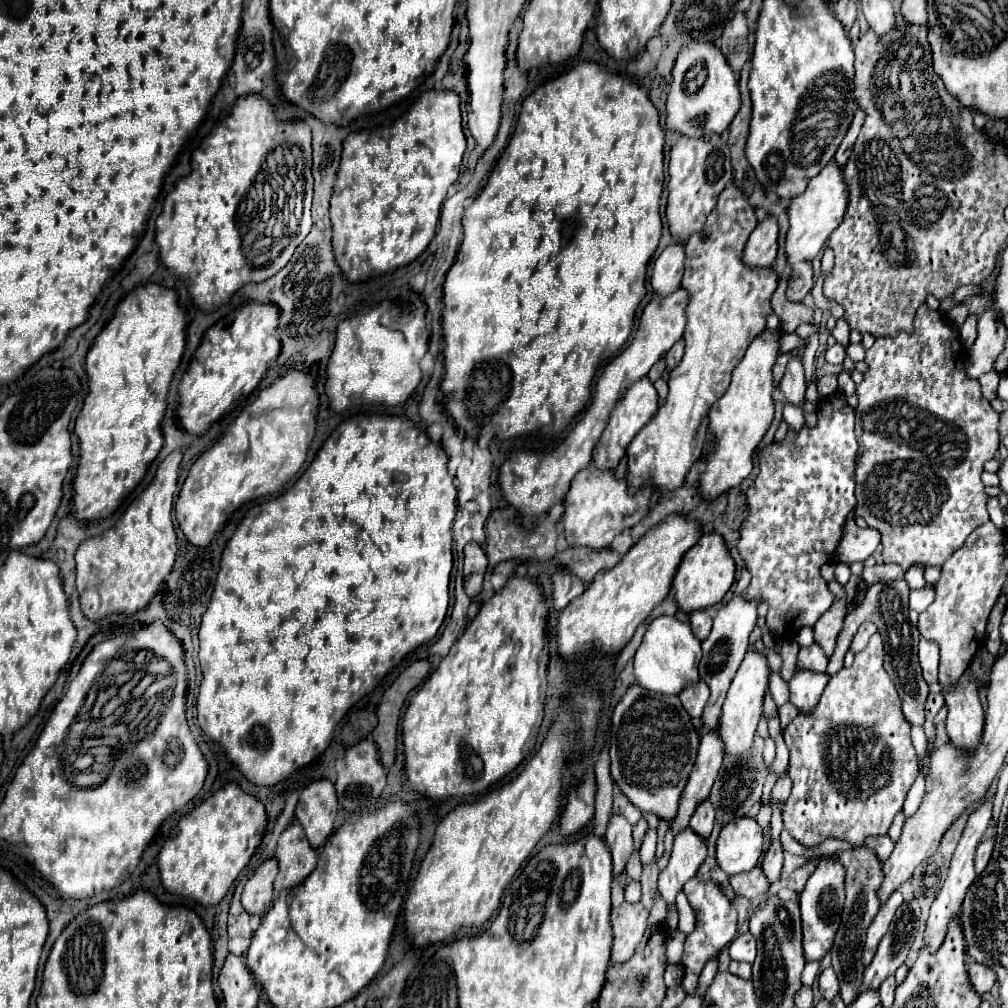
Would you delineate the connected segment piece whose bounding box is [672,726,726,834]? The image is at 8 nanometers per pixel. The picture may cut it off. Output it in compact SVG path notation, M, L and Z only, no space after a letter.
M716 726L700 738L700 754L696 758L696 764L694 764L694 770L688 778L688 784L682 792L678 816L676 816L674 826L672 826L674 834L688 826L690 814L696 808L696 804L708 798L710 788L714 784L714 778L722 766L724 754L726 752L724 752L724 744L720 738L720 728Z

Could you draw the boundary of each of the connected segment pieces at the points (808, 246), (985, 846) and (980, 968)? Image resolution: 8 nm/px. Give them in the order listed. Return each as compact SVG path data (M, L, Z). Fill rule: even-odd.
M832 160L830 164L826 164L826 168L822 168L822 172L810 180L808 188L792 198L790 208L788 208L788 218L790 218L790 230L786 236L786 254L788 260L792 264L792 274L800 276L804 280L802 290L794 290L792 284L788 288L788 298L794 302L802 302L804 296L812 290L814 286L812 260L818 256L818 252L824 248L828 236L838 228L838 224L844 218L846 206L848 206L848 186L844 182L844 174L842 168L838 168L838 164Z
M992 836L984 838L984 840L978 844L976 858L974 858L974 862L976 862L976 872L978 872L978 874L986 868L988 860L990 860L990 856L992 856L992 848L994 848L994 838L992 838Z
M970 962L970 968L968 968L968 974L970 974L970 982L974 986L974 990L978 994L984 994L984 992L990 992L990 988L996 984L998 976L994 976L994 970L984 966L984 964L978 964L978 962Z

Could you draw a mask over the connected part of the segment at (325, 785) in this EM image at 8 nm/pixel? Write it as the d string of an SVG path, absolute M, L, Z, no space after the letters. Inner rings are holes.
M316 780L304 788L296 806L296 818L306 832L312 848L320 848L334 828L334 818L338 812L338 800L334 784L330 780Z

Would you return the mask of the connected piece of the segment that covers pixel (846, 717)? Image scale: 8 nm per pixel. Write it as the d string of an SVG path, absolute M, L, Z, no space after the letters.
M874 634L868 646L854 656L852 666L842 668L830 678L818 706L808 714L800 712L784 730L784 742L790 750L788 774L792 778L792 792L786 800L782 820L794 840L804 846L816 846L826 838L860 844L868 836L886 834L918 774L910 724L902 714L898 692L882 668L882 660L884 642L880 634Z

